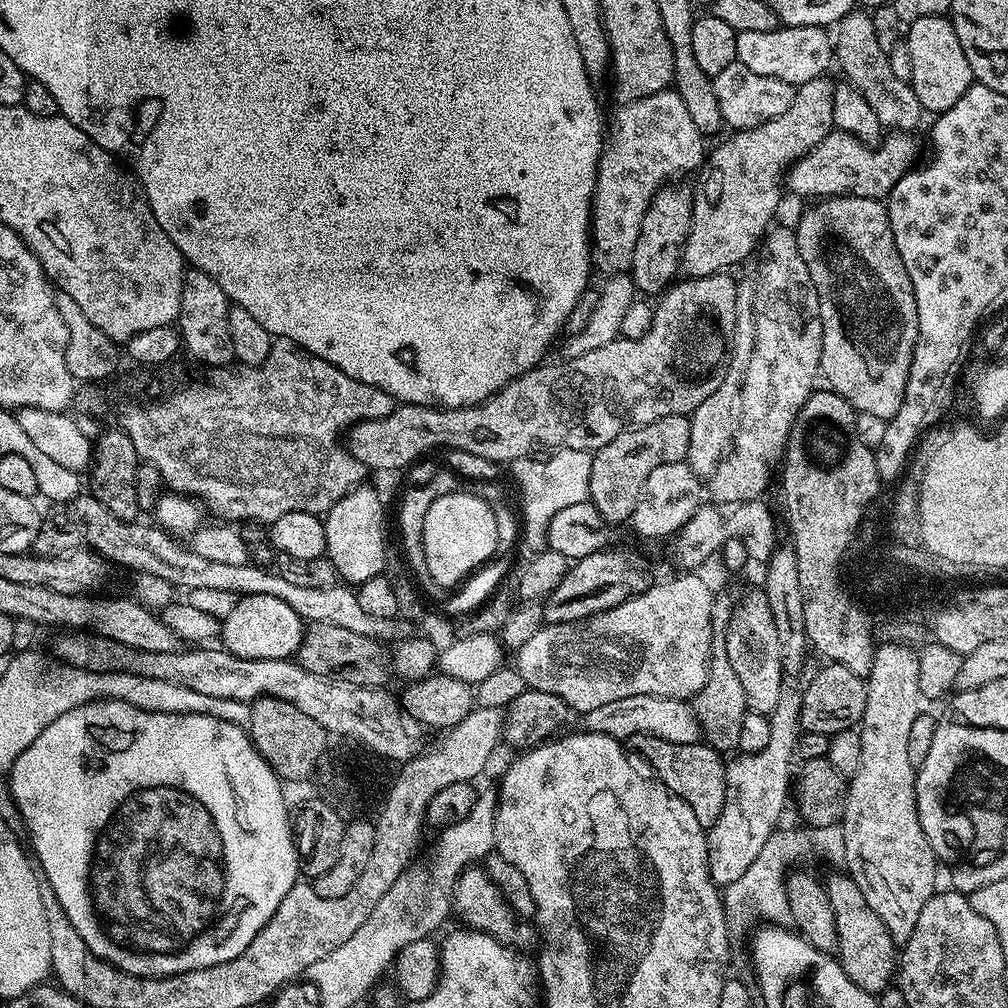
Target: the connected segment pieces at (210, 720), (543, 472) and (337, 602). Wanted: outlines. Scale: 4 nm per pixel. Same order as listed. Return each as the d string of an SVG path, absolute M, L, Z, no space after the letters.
M124 698L91 700L74 710L66 710L62 718L54 718L54 722L50 722L50 726L46 726L46 730L42 730L42 734L38 734L22 754L18 754L6 780L6 788L19 812L19 819L23 827L28 827L28 836L32 839L31 855L43 879L50 882L66 918L74 930L78 930L82 942L86 942L91 952L103 954L108 963L132 976L173 976L238 958L238 954L254 942L262 926L270 922L301 875L300 858L296 855L296 842L290 827L290 808L288 812L284 792L280 789L281 781L272 771L272 766L260 757L260 751L252 745L252 737L247 731L241 725L231 724L217 716L147 712Z
M562 448L551 453L549 460L532 460L521 458L513 460L510 465L512 476L520 487L520 506L522 514L522 536L533 544L533 549L540 550L545 547L548 538L548 527L554 522L554 516L566 506L583 504L589 499L590 468L593 453L582 450Z
M91 494L78 496L73 501L72 507L82 514L80 525L85 543L113 565L120 564L134 570L133 572L148 573L162 578L163 581L170 582L174 588L184 588L188 592L198 588L209 588L226 590L237 596L267 594L286 602L307 623L329 622L330 625L345 627L346 630L370 637L377 642L398 642L411 635L411 625L406 621L398 618L395 620L373 618L370 614L363 613L355 591L347 585L305 588L285 580L267 567L251 562L238 566L212 562L196 554L191 547L184 548L178 545L181 543L159 525L142 524L140 520L127 521L115 518L114 514Z

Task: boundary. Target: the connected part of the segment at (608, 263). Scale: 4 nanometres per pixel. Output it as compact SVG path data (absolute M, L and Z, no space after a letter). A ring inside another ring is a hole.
M666 87L658 94L629 100L619 105L616 125L611 125L600 165L596 171L596 193L592 196L590 251L592 263L604 274L629 271L642 230L643 216L656 193L671 176L699 169L706 159L705 137L694 126L690 110L679 92Z

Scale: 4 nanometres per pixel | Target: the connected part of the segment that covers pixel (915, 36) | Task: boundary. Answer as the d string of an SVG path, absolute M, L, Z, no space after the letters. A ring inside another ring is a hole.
M942 16L918 18L912 24L907 25L906 31L908 31L906 47L913 66L910 83L921 109L925 113L932 112L931 114L950 110L950 106L954 106L954 102L958 102L958 98L962 98L962 94L966 94L966 90L974 83L970 62L966 62L966 50L962 50L962 42L958 42L958 34L954 30L951 19Z

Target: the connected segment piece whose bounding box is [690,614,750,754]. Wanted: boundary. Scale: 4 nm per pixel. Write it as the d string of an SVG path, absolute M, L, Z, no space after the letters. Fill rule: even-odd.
M720 614L713 615L712 665L708 671L708 681L690 704L696 712L703 739L721 754L728 754L731 748L739 749L742 722L750 713L748 699L742 690L742 682L738 682L738 674L734 674L734 666L730 666L730 658L726 654L727 633L728 625L725 617L723 615L720 617Z

